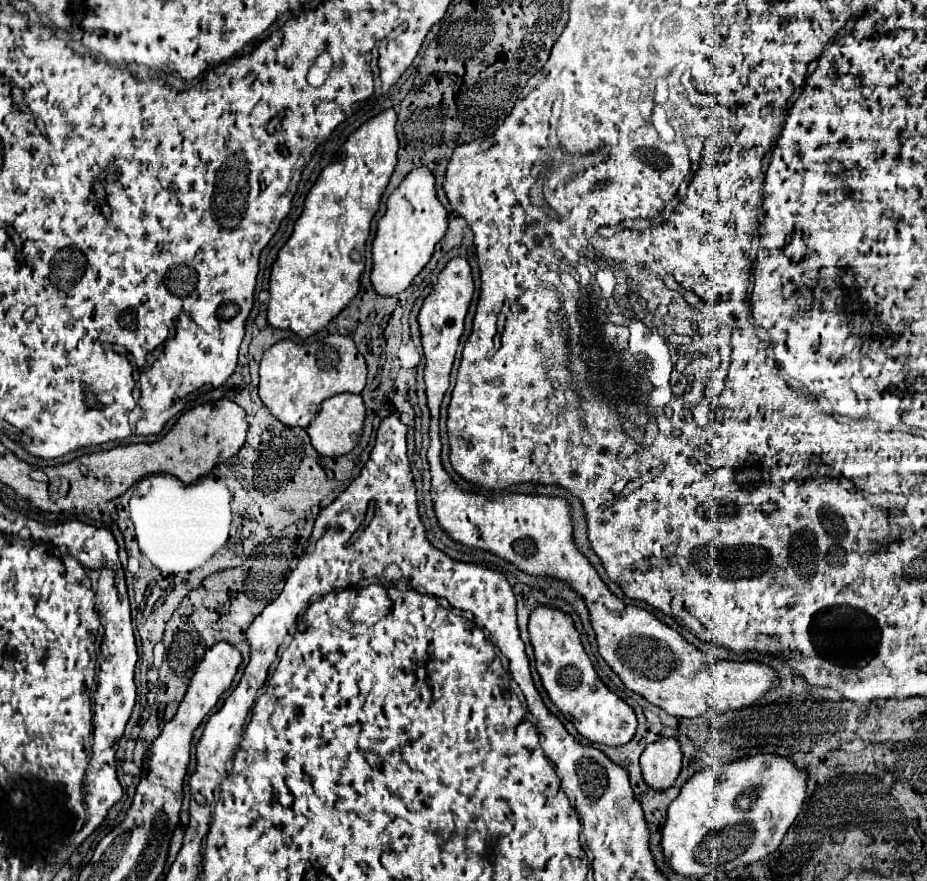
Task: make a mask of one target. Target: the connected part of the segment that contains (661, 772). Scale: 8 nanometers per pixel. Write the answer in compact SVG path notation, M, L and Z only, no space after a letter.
M662 738L654 744L648 744L640 756L642 774L648 786L656 790L666 790L674 784L682 768L682 748L678 738Z

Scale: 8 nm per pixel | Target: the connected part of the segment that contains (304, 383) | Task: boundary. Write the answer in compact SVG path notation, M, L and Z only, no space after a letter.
M332 334L320 342L310 344L280 340L264 352L264 358L260 362L258 394L282 424L308 428L326 398L342 392L360 394L366 384L366 374L366 360L356 350L356 344L350 336Z

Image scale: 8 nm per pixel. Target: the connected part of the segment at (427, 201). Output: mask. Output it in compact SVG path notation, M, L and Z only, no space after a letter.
M414 168L400 186L390 194L386 214L378 222L378 232L372 242L372 286L382 296L394 296L410 286L414 276L428 264L434 246L442 240L448 228L448 210L436 194L436 178L430 168Z

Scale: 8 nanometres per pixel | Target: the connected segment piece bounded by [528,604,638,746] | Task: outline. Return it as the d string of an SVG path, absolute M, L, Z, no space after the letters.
M540 604L532 614L528 622L530 642L534 646L534 658L536 658L536 670L542 678L542 684L550 696L550 700L562 710L564 716L568 716L576 730L600 744L608 746L622 746L626 744L638 726L634 710L618 698L596 674L584 646L580 640L580 632L574 626L574 620L570 614Z

